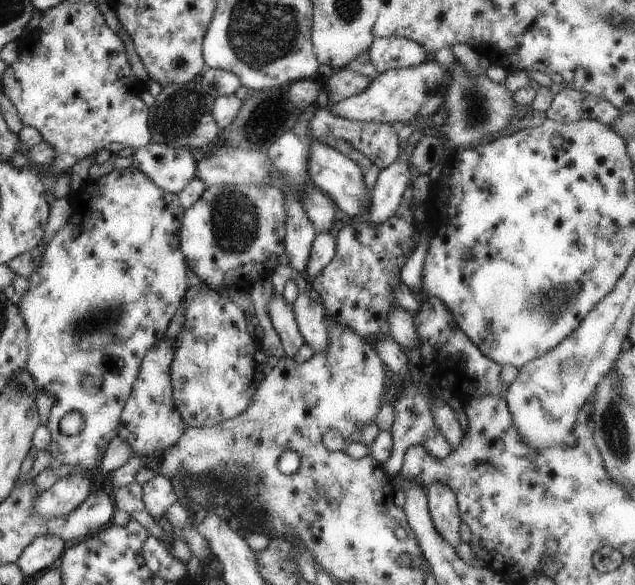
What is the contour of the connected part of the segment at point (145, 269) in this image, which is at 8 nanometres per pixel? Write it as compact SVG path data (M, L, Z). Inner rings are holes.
M129 166L122 169L113 168L111 173L106 173L95 179L89 177L80 189L70 193L66 197L72 210L71 215L64 227L49 241L47 246L43 247L44 258L42 259L42 263L27 278L29 280L29 291L22 296L18 296L20 302L17 304L17 307L24 317L28 329L30 356L26 370L34 377L34 382L38 389L53 399L53 406L49 409L50 417L46 425L52 435L50 450L53 460L59 464L67 464L74 468L93 468L97 470L101 467L108 443L118 435L120 415L129 399L134 381L140 372L140 365L143 358L155 343L167 335L166 330L168 329L168 325L171 323L175 311L179 309L179 305L184 301L184 295L190 283L187 277L188 263L180 246L180 227L184 207L181 205L177 194L163 191L163 189L157 187L142 171ZM87 376L94 376L94 386L84 384L84 379L87 379ZM73 409L79 410L79 413L83 416L84 426L75 435L65 435L59 429L59 420L65 411Z

